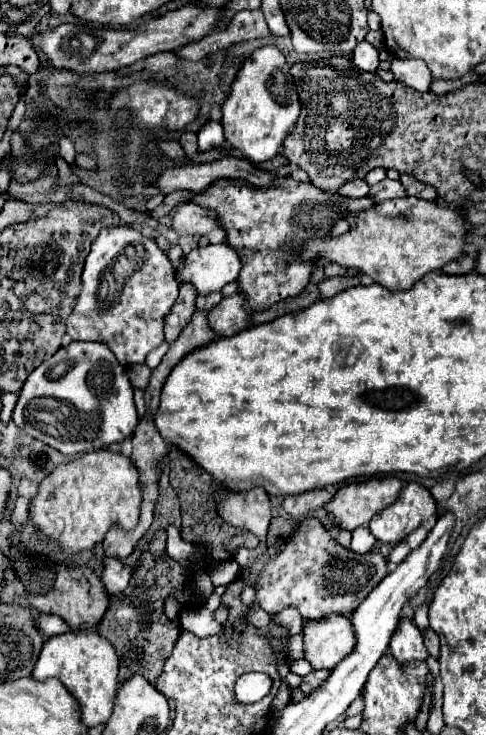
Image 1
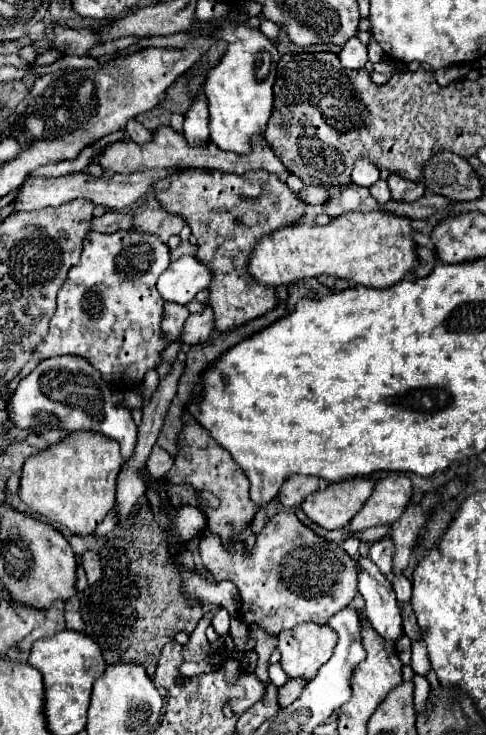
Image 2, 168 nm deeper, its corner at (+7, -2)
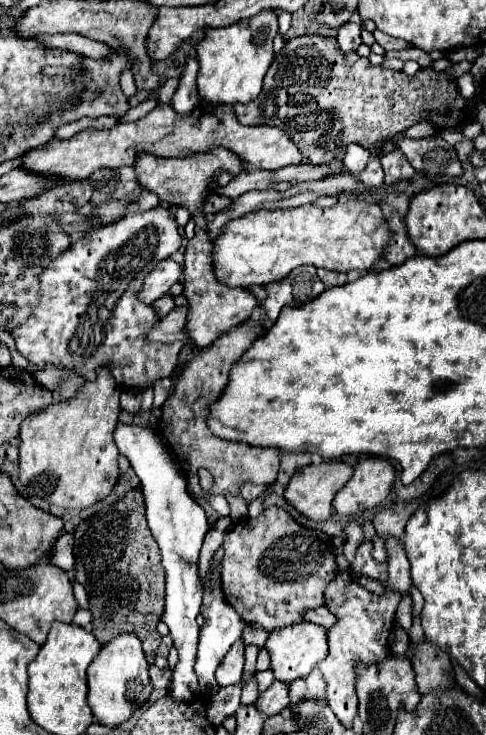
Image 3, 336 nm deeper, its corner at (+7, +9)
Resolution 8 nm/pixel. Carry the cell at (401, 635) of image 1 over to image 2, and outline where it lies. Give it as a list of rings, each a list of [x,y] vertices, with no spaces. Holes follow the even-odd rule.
[[[358,558],[360,564],[360,578],[358,578],[358,592],[364,596],[366,606],[364,614],[370,620],[372,628],[390,642],[398,642],[404,636],[402,624],[402,610],[396,600],[392,584],[386,576],[372,564],[370,558]]]

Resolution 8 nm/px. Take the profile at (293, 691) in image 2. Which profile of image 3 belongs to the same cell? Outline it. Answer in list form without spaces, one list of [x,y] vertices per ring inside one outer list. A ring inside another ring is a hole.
[[[274,681],[274,683],[268,687],[268,691],[264,691],[264,693],[258,695],[258,701],[256,701],[254,705],[256,705],[256,709],[258,709],[262,715],[270,717],[270,715],[280,713],[280,711],[288,705],[288,701],[290,701],[290,697],[288,697],[286,685],[284,685],[282,681]]]

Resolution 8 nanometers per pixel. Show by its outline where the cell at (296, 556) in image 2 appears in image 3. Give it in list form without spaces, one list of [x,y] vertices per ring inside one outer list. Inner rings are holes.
[[[282,507],[264,509],[256,521],[238,521],[226,533],[224,597],[246,623],[258,623],[266,631],[300,623],[306,609],[324,605],[324,589],[334,575],[336,561],[330,539],[320,531],[304,529]]]

